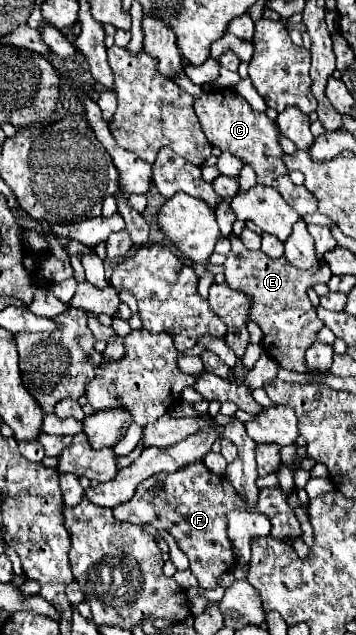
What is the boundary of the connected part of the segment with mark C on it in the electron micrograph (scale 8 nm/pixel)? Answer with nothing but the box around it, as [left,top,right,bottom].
[195,88,317,214]

